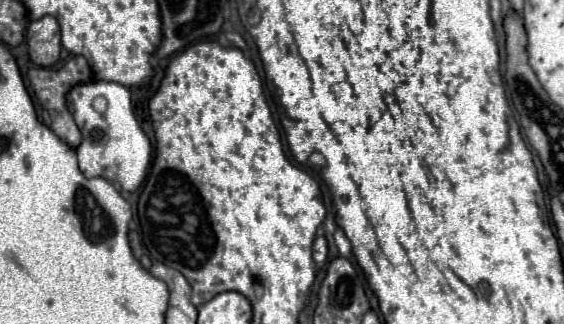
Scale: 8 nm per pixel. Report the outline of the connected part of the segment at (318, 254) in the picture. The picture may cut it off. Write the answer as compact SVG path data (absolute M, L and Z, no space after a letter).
M318 235L316 241L314 241L312 257L314 257L314 261L316 261L316 267L324 267L326 257L328 257L328 245L326 245L326 239L324 239L322 235Z

